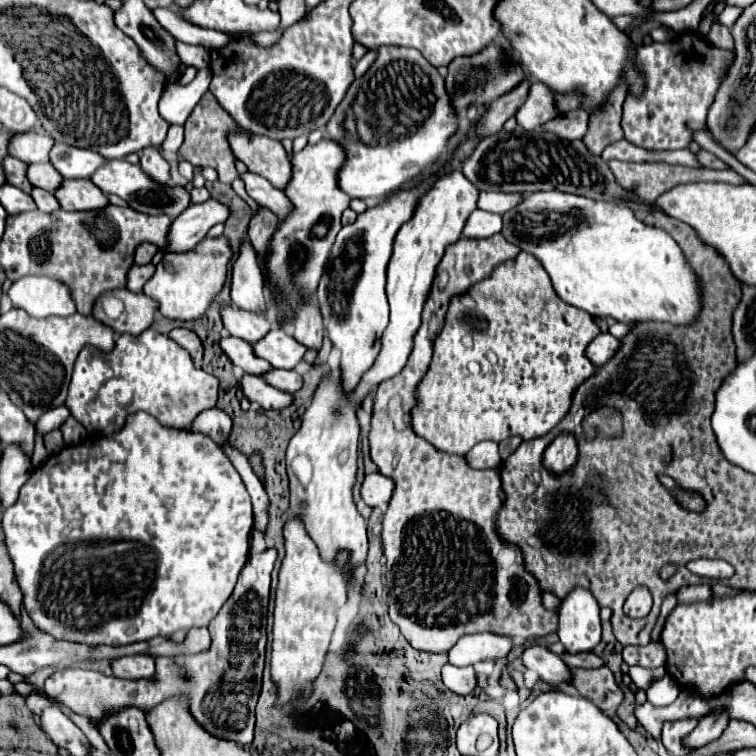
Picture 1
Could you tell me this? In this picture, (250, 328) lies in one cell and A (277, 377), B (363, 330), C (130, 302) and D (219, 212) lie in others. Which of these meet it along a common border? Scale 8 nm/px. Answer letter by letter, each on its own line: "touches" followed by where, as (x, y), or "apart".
A: apart
B: apart
C: apart
D: apart

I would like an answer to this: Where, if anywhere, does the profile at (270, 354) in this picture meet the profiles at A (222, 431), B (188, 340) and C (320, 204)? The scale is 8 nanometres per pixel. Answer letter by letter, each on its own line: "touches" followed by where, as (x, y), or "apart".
A: apart
B: apart
C: touches (282, 326)

